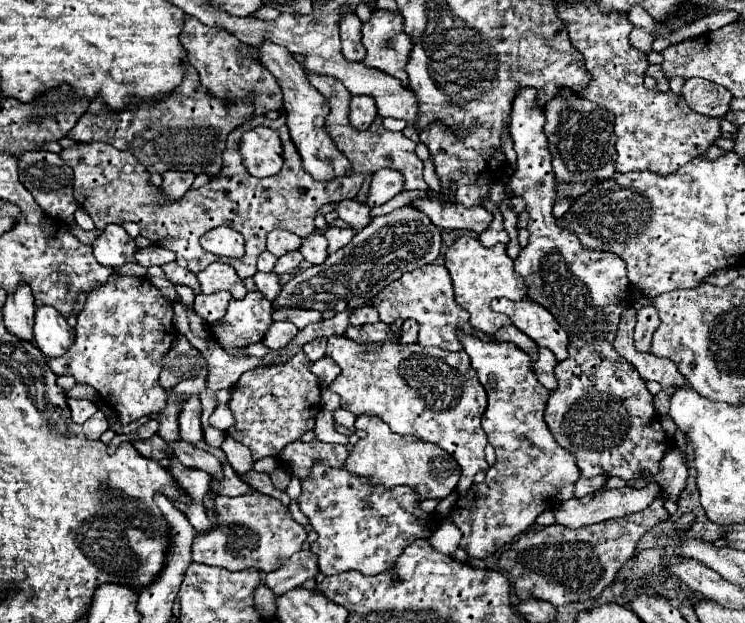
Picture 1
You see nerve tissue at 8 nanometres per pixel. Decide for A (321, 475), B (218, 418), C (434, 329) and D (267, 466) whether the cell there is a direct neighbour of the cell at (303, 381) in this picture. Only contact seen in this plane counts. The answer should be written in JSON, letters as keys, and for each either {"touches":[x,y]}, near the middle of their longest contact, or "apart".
{"A":"apart","B":{"touches":[233,417]},"C":"apart","D":{"touches":[266,456]}}

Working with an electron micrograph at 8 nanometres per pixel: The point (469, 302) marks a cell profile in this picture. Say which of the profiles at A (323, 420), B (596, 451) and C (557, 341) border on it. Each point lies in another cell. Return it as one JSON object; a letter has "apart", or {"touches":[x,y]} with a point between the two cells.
{"A":"apart","B":{"touches":[522,277]},"C":{"touches":[504,312]}}

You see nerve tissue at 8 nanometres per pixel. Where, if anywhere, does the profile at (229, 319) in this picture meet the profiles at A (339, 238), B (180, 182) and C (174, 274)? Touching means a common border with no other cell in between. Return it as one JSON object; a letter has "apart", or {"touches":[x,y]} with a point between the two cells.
{"A":"apart","B":"apart","C":"apart"}

